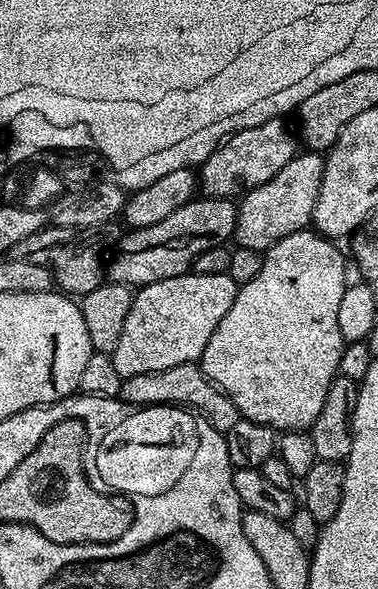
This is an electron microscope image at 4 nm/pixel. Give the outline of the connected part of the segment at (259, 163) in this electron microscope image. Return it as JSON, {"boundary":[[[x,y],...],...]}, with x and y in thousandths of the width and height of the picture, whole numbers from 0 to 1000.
{"boundary":[[[751,200],[706,204],[688,214],[661,214],[661,221],[640,221],[606,231],[566,255],[566,261],[556,261],[556,268],[545,268],[550,285],[529,280],[526,324],[550,319],[537,329],[542,334],[622,341],[661,323],[683,323],[683,316],[714,309],[725,295],[746,295],[746,282],[757,282],[757,275],[788,263],[788,231],[775,212],[770,217],[762,207]]]}

